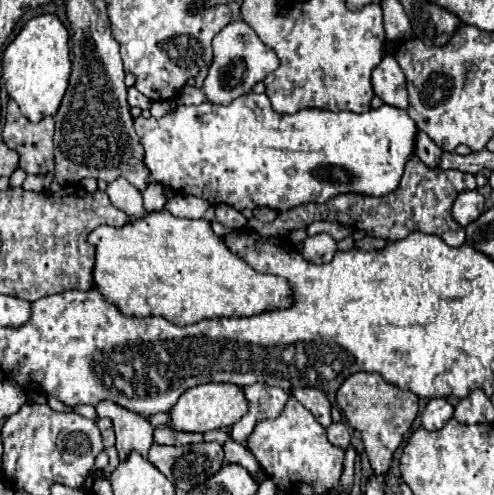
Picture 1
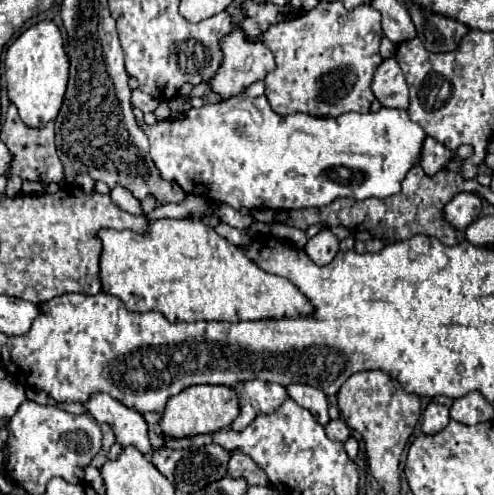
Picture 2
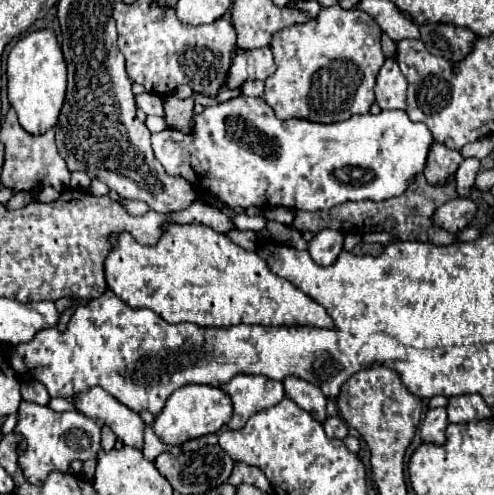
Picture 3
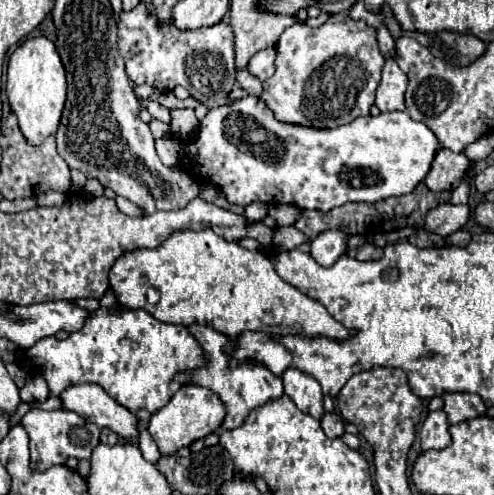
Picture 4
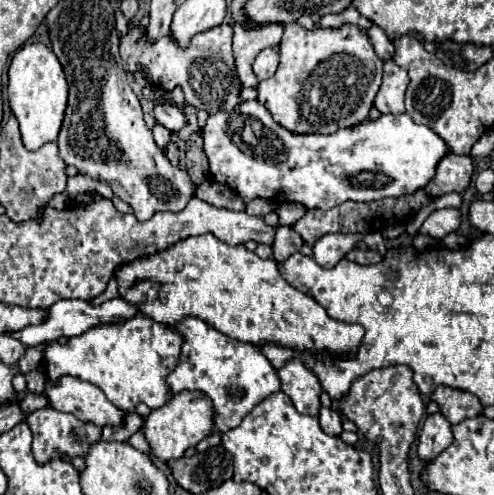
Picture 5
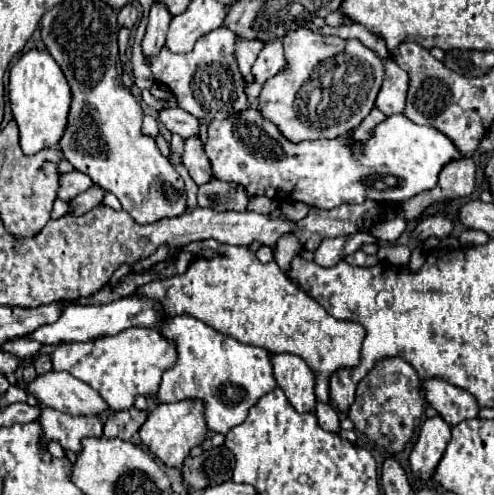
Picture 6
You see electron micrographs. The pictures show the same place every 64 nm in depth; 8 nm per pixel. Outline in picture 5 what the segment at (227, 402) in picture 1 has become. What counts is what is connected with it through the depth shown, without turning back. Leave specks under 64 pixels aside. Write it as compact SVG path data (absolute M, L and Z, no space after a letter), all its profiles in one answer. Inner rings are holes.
M180 392L172 396L164 406L150 412L142 432L156 458L160 458L162 462L178 460L190 446L196 446L214 430L212 414L212 400L208 400L208 396L204 396L202 392Z

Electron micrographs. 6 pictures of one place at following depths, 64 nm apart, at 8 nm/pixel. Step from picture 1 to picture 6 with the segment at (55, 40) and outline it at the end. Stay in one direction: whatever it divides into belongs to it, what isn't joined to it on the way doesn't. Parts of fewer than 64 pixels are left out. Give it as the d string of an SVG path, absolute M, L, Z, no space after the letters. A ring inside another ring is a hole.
M30 50L20 56L20 60L10 70L8 90L10 108L20 128L22 152L26 156L32 156L44 148L56 148L68 124L72 92L54 58L46 50Z

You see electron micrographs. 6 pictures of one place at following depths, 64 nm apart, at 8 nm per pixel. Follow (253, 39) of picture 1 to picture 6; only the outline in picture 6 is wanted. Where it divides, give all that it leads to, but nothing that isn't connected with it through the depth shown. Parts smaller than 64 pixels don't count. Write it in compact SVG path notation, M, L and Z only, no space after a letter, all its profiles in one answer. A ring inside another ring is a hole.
M274 40L272 44L266 44L262 52L258 54L254 66L252 66L252 76L256 82L264 84L268 78L276 76L278 72L284 72L288 66L286 56L284 56L284 46L282 40Z

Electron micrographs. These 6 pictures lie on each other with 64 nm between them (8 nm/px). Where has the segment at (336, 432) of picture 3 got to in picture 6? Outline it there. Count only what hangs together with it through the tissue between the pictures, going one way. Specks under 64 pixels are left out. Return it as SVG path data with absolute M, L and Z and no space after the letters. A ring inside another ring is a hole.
M316 402L316 418L318 418L318 422L324 430L328 430L328 432L338 432L340 430L338 412L330 404Z

